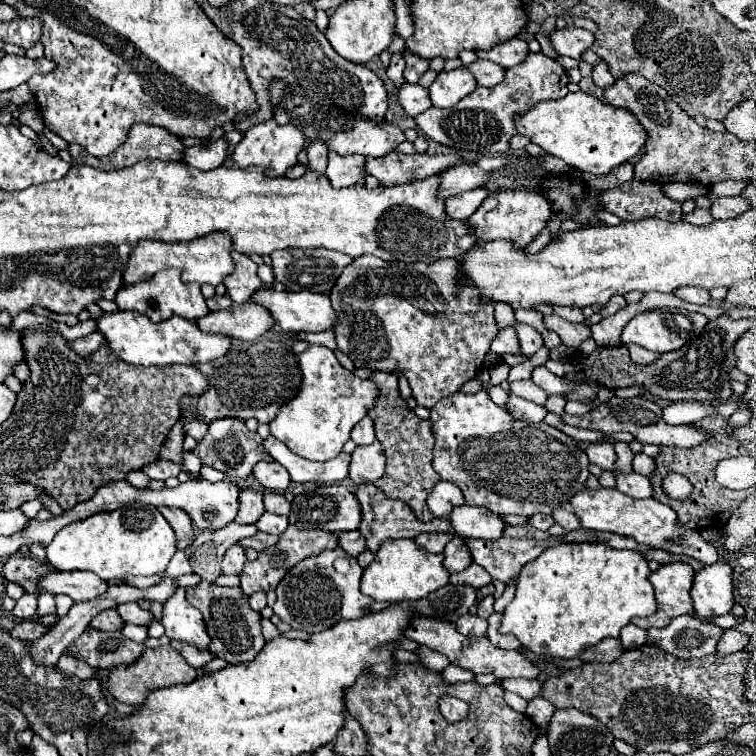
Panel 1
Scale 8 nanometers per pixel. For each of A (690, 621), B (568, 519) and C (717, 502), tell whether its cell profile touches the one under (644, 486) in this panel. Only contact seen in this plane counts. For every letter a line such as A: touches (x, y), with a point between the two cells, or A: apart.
A: apart
B: apart
C: touches (652, 487)

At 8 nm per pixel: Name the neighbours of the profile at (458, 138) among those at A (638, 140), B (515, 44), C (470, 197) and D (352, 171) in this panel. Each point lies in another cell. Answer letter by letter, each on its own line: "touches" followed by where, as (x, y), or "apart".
A: touches (534, 106)
B: touches (518, 63)
C: apart
D: apart

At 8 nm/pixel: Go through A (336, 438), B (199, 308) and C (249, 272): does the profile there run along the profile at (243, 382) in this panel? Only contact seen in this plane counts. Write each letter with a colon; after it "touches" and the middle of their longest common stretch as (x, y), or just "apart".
A: touches (296, 391)
B: apart
C: apart

